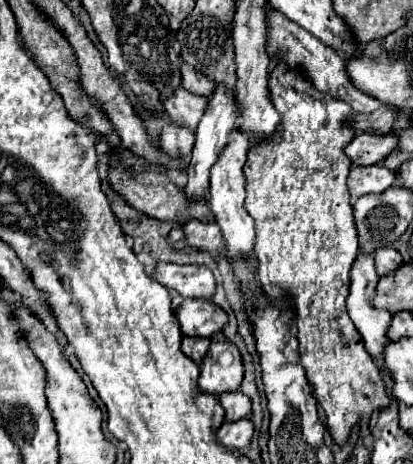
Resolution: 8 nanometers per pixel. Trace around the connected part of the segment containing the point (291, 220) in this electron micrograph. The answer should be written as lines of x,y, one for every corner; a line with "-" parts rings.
280,61
272,71
270,95
274,99
274,107
280,113
280,123
270,139
252,141
244,165
244,207
254,219
256,227
254,255
260,261
258,281
272,297
272,301
288,299
292,303
296,311
302,365
308,373
308,379
314,383
314,391
326,415
326,425
332,439
336,443
344,443
352,425
356,425
362,417
368,417
374,409
390,403
382,373
370,353
364,349
364,341
346,311
350,287
348,271
354,263
354,257
358,255
358,239
354,231
350,193
346,187
352,163
346,159
344,145
356,135
356,131
346,127
346,119
356,115
356,111
332,95
322,95
322,91
316,91
316,87
310,85
304,75
298,75
296,67
286,67
286,63
282,65

